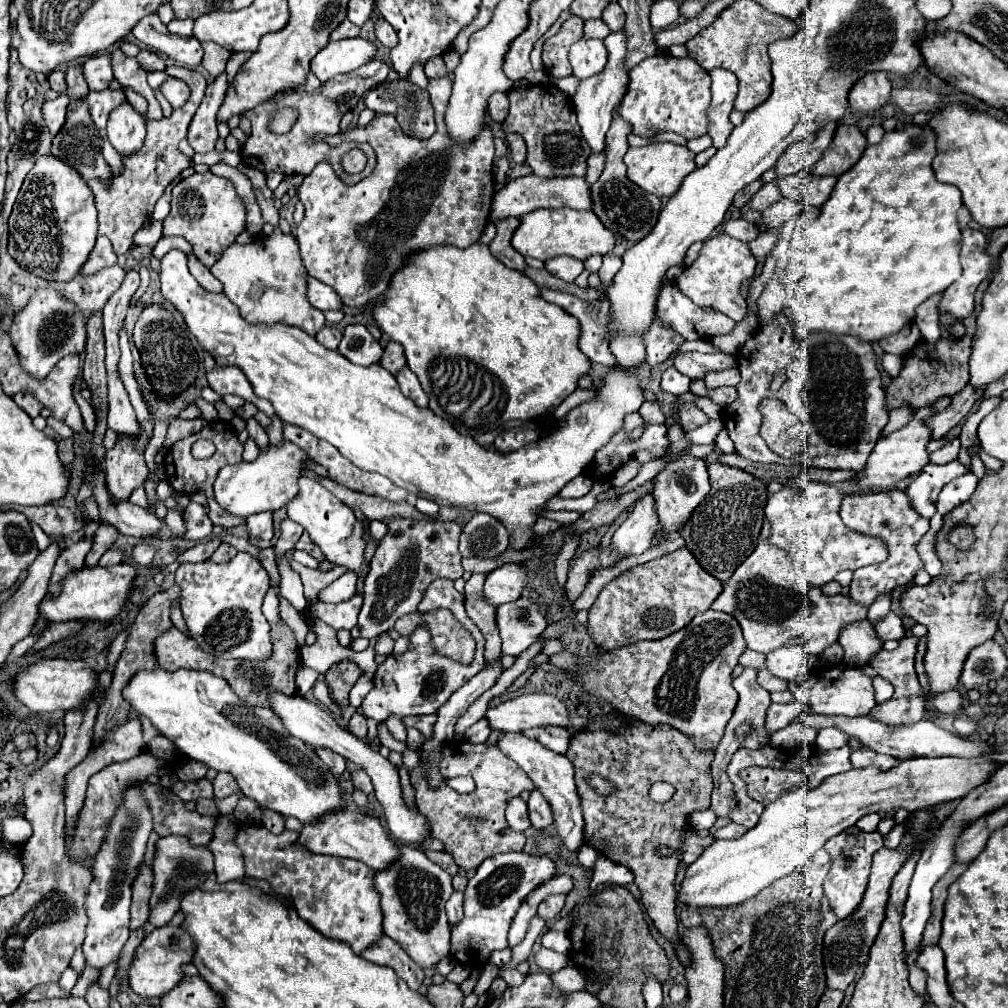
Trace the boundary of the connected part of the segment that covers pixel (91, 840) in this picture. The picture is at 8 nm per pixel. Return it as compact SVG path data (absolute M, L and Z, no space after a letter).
M140 753L138 757L132 757L128 761L112 763L108 767L104 767L100 773L90 777L84 809L82 809L80 819L76 823L78 829L76 829L76 837L74 837L74 853L78 853L78 857L86 857L86 855L90 857L100 851L100 845L102 845L104 835L108 831L108 823L118 813L122 799L124 799L124 793L154 773L158 773L158 761L154 757L150 757L148 753Z

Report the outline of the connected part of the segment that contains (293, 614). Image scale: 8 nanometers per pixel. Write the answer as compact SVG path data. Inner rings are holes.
M279 596L279 602L281 619L293 630L298 646L304 646L310 630L306 619L282 596Z

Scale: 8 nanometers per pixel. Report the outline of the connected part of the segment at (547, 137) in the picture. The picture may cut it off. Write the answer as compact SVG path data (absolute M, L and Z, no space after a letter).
M552 83L532 85L526 91L510 91L510 113L502 123L508 133L520 133L528 145L526 163L538 177L584 177L586 161L592 153L590 145L582 137L582 129L572 111L572 101Z

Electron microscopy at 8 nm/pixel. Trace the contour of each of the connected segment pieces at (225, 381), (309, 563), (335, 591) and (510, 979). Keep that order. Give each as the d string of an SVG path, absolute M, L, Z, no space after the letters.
M214 367L208 373L208 385L220 395L238 395L246 401L252 402L260 411L268 416L276 415L272 404L268 400L257 397L246 381L246 375L238 367Z
M294 551L292 559L298 561L298 563L302 563L302 565L306 565L306 567L310 567L310 569L318 569L320 567L320 563L310 553L306 553L306 551Z
M348 571L338 577L334 583L330 583L326 589L322 589L318 599L324 603L342 603L356 593L356 581L358 581L357 575Z
M517 969L503 970L500 977L512 986L522 984L525 980L525 975L521 974Z

